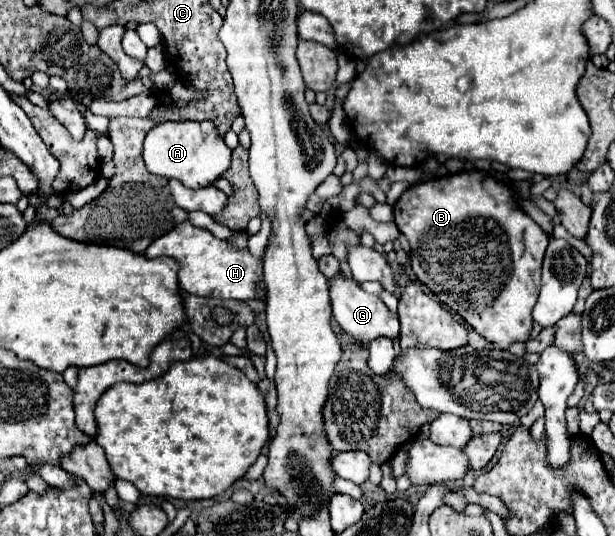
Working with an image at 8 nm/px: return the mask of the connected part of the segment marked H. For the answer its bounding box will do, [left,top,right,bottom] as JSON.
[147,221,265,301]

